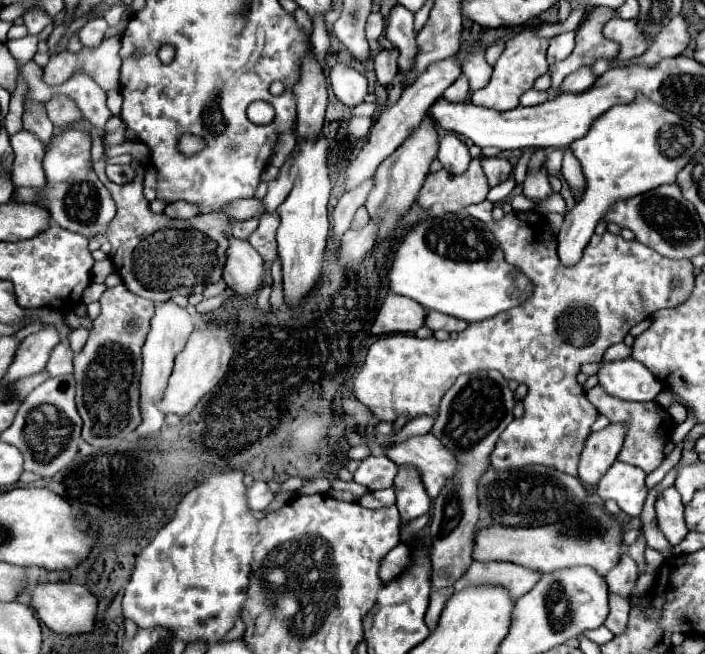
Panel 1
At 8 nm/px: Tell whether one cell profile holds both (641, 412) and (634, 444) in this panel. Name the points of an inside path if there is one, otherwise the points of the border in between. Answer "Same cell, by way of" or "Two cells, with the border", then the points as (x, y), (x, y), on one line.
Same cell, by way of (634, 430)

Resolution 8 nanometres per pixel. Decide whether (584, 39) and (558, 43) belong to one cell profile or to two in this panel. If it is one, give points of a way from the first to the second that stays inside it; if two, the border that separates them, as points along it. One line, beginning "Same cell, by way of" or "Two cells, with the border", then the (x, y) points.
Two cells, with the border (548, 64), (558, 63), (559, 61), (564, 61), (567, 57), (569, 57), (569, 55), (573, 52), (573, 49), (575, 48), (575, 32)

